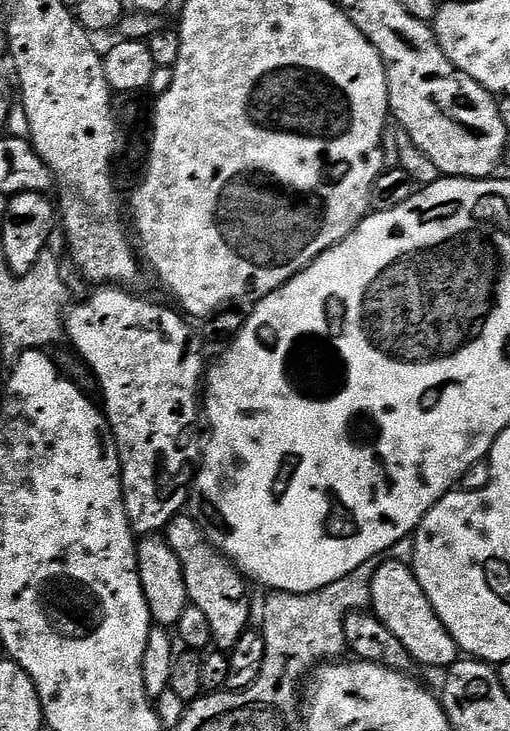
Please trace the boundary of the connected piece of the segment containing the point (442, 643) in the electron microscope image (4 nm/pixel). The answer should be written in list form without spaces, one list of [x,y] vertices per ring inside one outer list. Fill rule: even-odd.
[[[387,560],[383,561],[385,564],[380,569],[372,572],[371,611],[398,638],[398,642],[406,646],[406,650],[417,665],[425,664],[428,668],[447,669],[458,659],[454,638],[432,609],[432,604],[426,598],[411,567],[405,561],[403,564],[400,560]]]

